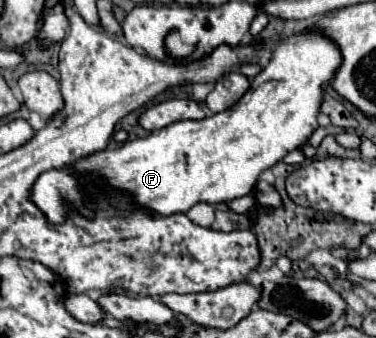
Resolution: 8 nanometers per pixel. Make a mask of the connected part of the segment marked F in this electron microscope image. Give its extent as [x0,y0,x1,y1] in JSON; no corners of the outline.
[29,35,341,225]

